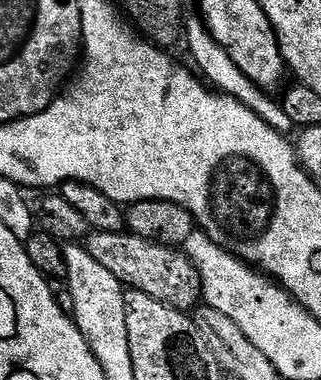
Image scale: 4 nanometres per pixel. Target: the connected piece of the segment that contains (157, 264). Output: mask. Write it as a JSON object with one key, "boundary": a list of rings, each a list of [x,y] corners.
{"boundary":[[[94,231],[87,236],[84,244],[88,255],[92,255],[92,259],[96,259],[96,263],[100,263],[105,270],[112,271],[112,275],[116,275],[123,287],[144,291],[144,295],[167,302],[183,311],[190,311],[190,308],[193,310],[202,301],[200,275],[185,252],[177,248],[140,239],[129,231]]]}

